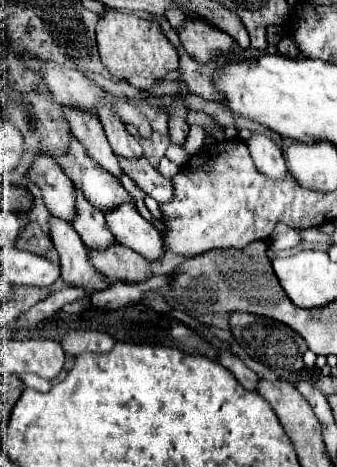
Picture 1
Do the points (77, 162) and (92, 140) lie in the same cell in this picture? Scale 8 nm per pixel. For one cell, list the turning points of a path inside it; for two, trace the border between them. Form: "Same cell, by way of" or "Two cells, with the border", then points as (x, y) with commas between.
Two cells, with the border (73, 138), (82, 144), (89, 158), (92, 158), (101, 168), (104, 168), (109, 174), (119, 179)

